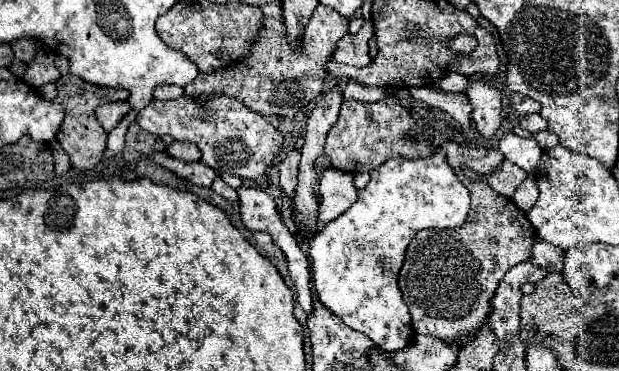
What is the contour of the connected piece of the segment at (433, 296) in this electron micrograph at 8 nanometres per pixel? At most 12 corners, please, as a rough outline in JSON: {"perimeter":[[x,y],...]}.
{"perimeter":[[443,143],[471,191],[459,229],[417,233],[399,289],[415,333],[483,325],[537,235],[487,175],[501,151]]}

